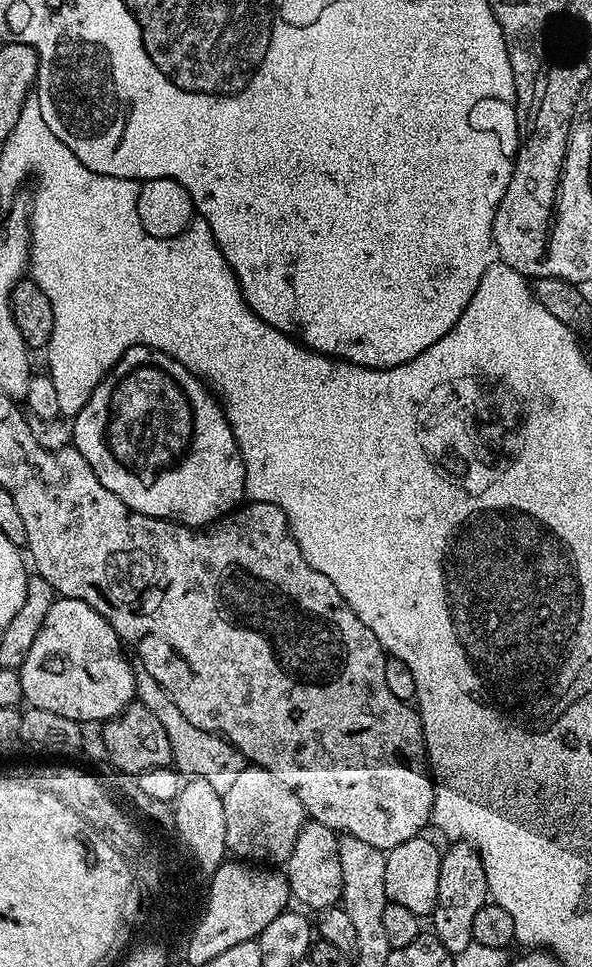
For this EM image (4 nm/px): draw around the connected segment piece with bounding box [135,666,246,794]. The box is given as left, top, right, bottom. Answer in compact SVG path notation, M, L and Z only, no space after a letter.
M143 666L137 667L135 673L135 699L144 704L146 710L150 710L150 714L154 714L154 718L158 718L158 722L162 722L162 726L166 730L166 738L170 738L171 763L176 771L188 778L205 780L207 784L214 786L214 790L218 790L222 794L226 790L230 790L230 785L238 778L238 774L242 774L242 770L246 766L244 755L235 746L229 744L223 736L206 730L198 730L190 722L186 722L186 718L182 718L182 710L178 710L178 706L174 706L174 702L166 694L166 690L162 690L162 686L158 686L158 682L154 682L154 678L150 678L150 674Z

